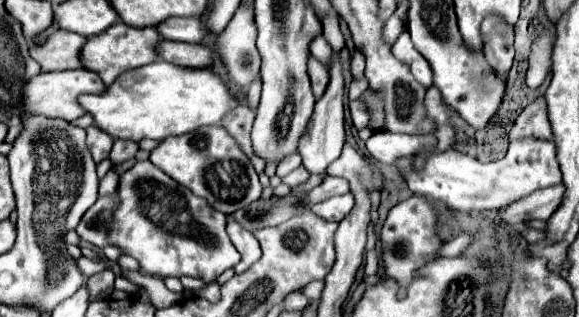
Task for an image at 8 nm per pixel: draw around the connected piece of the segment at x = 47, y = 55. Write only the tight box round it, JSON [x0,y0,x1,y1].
[30,30,86,72]

